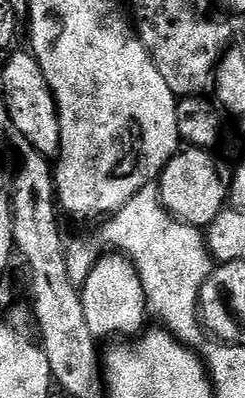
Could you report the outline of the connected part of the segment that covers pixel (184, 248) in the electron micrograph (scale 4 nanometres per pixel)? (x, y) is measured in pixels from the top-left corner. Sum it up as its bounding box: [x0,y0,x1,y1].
[100,186,213,350]

